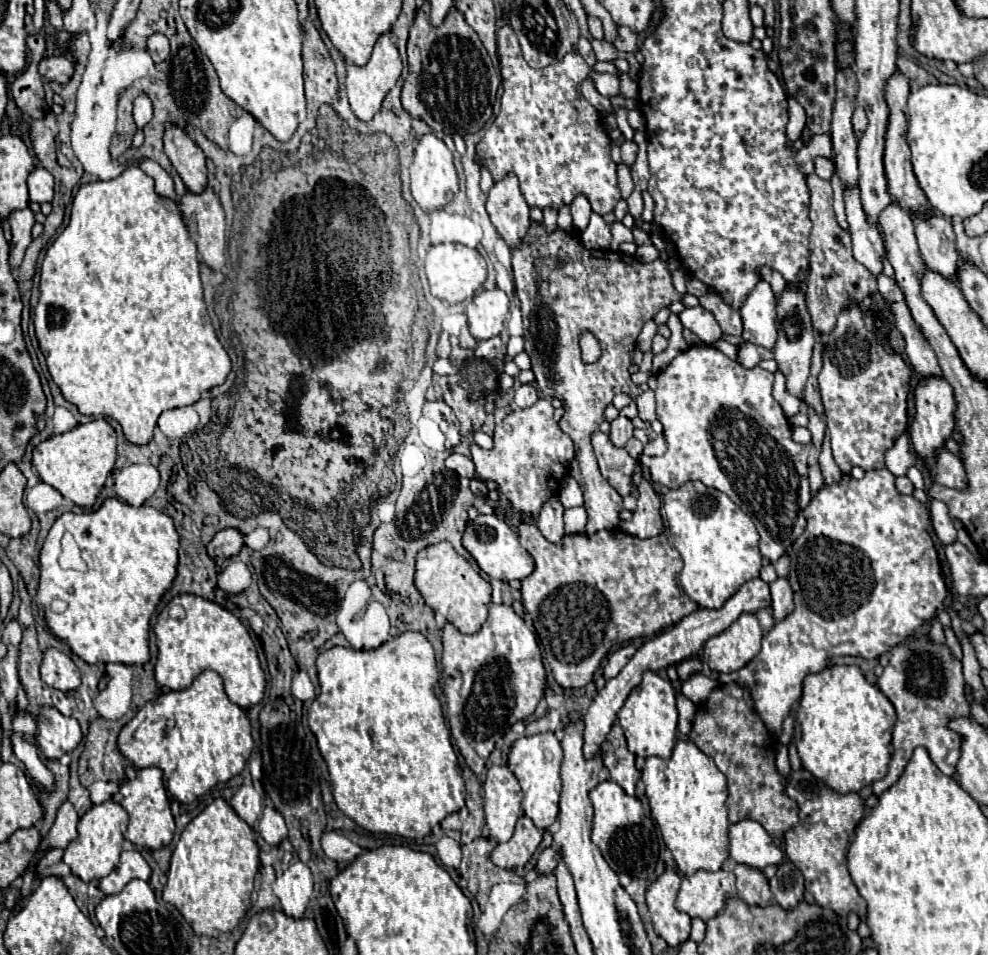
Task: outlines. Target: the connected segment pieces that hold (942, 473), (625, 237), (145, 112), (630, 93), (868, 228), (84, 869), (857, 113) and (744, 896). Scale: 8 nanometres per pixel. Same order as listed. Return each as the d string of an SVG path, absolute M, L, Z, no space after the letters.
M942 450L942 454L938 454L938 474L934 476L934 482L956 490L966 490L968 478L964 466L952 452Z
M614 222L612 224L612 236L614 236L612 246L618 246L620 242L634 242L630 228L626 228L622 222Z
M145 95L138 96L133 104L133 118L137 126L145 126L153 117L151 100Z
M623 73L620 78L620 92L625 98L636 99L638 97L638 84L630 79L628 74Z
M858 186L844 188L844 206L846 206L846 220L848 232L852 236L852 250L854 258L868 268L868 272L876 278L882 272L884 260L884 242L880 238L878 224L868 222L868 216L860 202Z
M108 800L100 806L92 806L78 822L78 838L72 840L64 850L64 862L70 866L72 874L80 876L84 882L100 880L106 874L110 874L120 862L126 826L128 826L128 814L118 802Z
M858 106L856 110L854 110L854 118L852 118L852 124L854 124L854 132L858 134L858 138L864 134L864 130L866 130L866 126L868 126L868 118L866 118L866 112Z
M736 864L736 888L738 898L744 900L750 906L770 906L772 904L772 892L768 886L768 880L760 870L754 870L750 866Z

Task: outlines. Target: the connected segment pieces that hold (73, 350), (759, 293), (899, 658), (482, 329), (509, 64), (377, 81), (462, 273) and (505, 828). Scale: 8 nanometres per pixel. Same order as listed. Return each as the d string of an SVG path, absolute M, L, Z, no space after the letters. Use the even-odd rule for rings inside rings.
M128 166L118 178L108 182L90 182L80 186L80 190L74 196L72 202L72 214L68 226L62 230L62 234L52 242L52 246L46 250L46 256L42 260L42 274L40 274L40 300L34 308L34 328L36 338L40 344L40 350L46 356L48 372L54 380L54 384L60 388L62 396L76 404L80 414L84 416L108 416L116 420L122 426L122 432L128 442L132 444L148 444L152 440L152 432L156 426L158 416L164 410L172 410L178 406L190 406L200 400L200 394L206 390L212 390L214 386L220 386L228 372L230 372L230 358L222 344L218 342L218 336L212 328L204 294L202 294L202 282L200 282L200 262L196 258L194 242L190 242L186 234L186 226L182 222L178 204L166 196L156 194L154 180L144 174L138 166Z
M758 280L758 284L750 290L744 304L740 306L740 316L744 322L744 340L764 348L774 346L774 302L776 298L770 284L766 280Z
M920 634L920 636L912 636L908 642L904 644L896 644L890 648L890 662L884 668L884 674L878 678L878 688L882 690L882 694L894 704L898 720L894 724L892 730L892 762L890 762L890 770L886 774L886 778L878 780L872 784L874 796L880 796L884 790L888 790L902 774L906 762L910 760L914 748L918 746L926 746L930 752L932 762L946 774L946 776L954 776L956 774L956 764L960 758L960 734L948 728L948 722L954 718L966 718L972 716L970 714L970 702L966 698L966 680L962 676L962 662L956 660L950 652L950 648L946 644L936 644L928 638L928 634Z
M482 290L466 308L470 334L480 342L494 338L502 332L508 314L508 296L504 290Z
M510 26L498 30L498 56L500 56L500 74L502 74L502 108L494 124L486 130L484 138L476 144L476 162L486 166L494 180L502 180L508 172L516 174L520 192L530 208L554 208L570 206L576 194L584 194L592 204L592 210L600 216L614 210L620 200L616 164L610 158L610 138L604 130L600 112L578 94L578 82L588 74L588 66L580 54L566 54L562 60L546 66L544 70L534 70L526 64L520 52L520 44Z
M384 34L370 56L370 62L364 68L358 66L346 66L346 90L348 90L348 100L350 100L350 108L356 114L358 120L362 122L370 122L374 118L374 114L380 110L384 96L392 90L392 86L396 84L396 80L400 78L402 72L402 58L398 54L398 48L394 46L394 42L390 40L390 34Z
M436 244L426 254L426 278L430 292L446 302L464 302L472 298L486 280L486 262L478 250L462 244Z
M490 766L482 784L484 820L498 842L508 842L514 834L514 824L522 816L520 802L524 798L516 776L506 766Z

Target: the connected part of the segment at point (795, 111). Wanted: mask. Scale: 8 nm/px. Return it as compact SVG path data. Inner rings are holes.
M788 98L788 112L790 112L790 122L786 126L786 138L794 142L802 136L806 114L802 114L802 106L798 106L798 102L794 102L794 98Z

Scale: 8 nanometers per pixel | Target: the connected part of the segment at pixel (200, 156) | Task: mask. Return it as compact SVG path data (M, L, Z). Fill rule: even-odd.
M168 126L164 134L164 150L178 176L184 180L186 190L202 194L208 184L206 158L188 132L180 126Z

